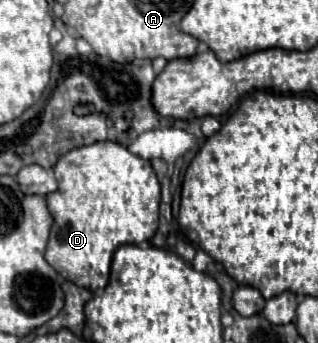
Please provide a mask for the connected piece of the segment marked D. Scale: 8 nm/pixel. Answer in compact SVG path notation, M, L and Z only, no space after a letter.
M109 140L67 152L57 160L53 172L59 188L47 196L53 228L45 260L65 280L81 288L105 288L111 258L119 244L141 244L157 230L161 198L157 176L149 160L141 160L125 146Z

